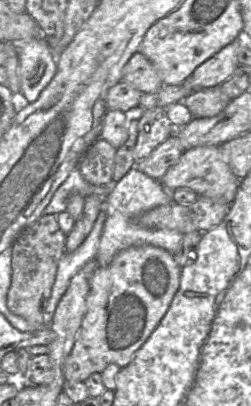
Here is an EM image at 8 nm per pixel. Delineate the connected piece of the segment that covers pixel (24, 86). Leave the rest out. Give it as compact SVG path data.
M42 38L23 41L16 47L19 59L20 94L28 103L33 103L56 73L56 54Z

